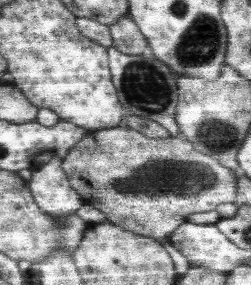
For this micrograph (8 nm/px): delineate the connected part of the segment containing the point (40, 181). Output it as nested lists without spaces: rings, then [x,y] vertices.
[[[60,158],[32,170],[29,187],[40,209],[60,218],[76,214],[84,204],[79,192],[68,181]]]

